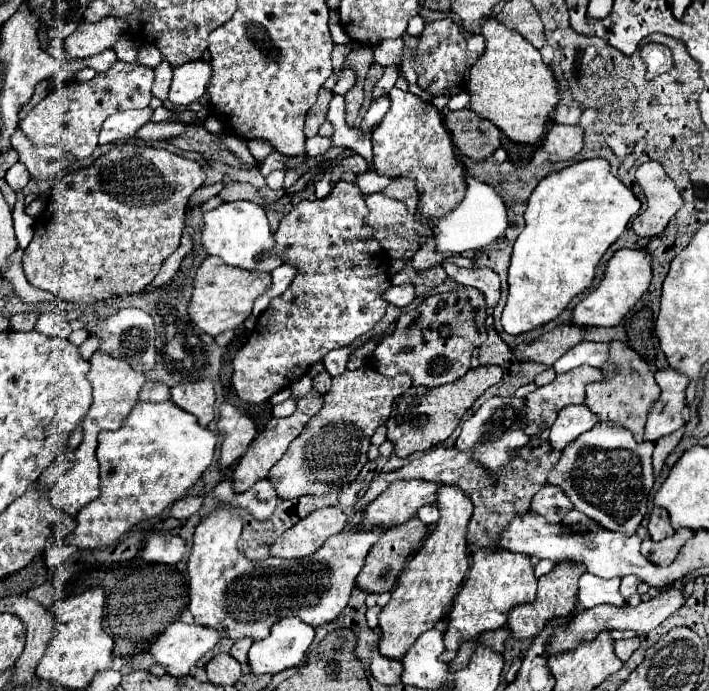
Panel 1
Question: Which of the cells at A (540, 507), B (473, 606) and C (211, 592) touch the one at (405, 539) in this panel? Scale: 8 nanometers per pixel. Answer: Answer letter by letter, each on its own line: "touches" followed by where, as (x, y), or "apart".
A: apart
B: apart
C: touches (366, 557)

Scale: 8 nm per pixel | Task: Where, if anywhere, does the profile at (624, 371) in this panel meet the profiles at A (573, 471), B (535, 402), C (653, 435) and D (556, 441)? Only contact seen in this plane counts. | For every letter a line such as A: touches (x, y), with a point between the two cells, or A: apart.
A: touches (622, 427)
B: touches (594, 382)
C: touches (653, 405)
D: touches (591, 411)

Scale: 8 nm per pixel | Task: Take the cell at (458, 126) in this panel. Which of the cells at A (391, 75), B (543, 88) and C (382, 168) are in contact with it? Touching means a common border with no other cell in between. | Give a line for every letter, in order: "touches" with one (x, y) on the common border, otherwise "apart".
A: apart
B: touches (487, 120)
C: touches (450, 137)

